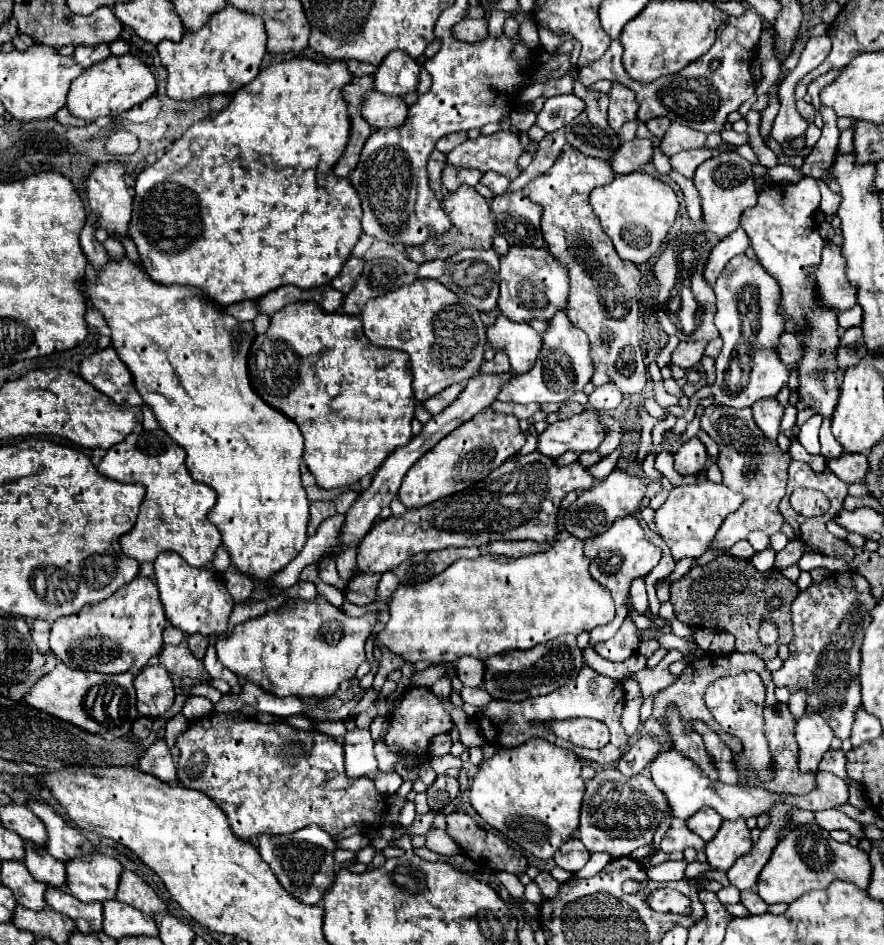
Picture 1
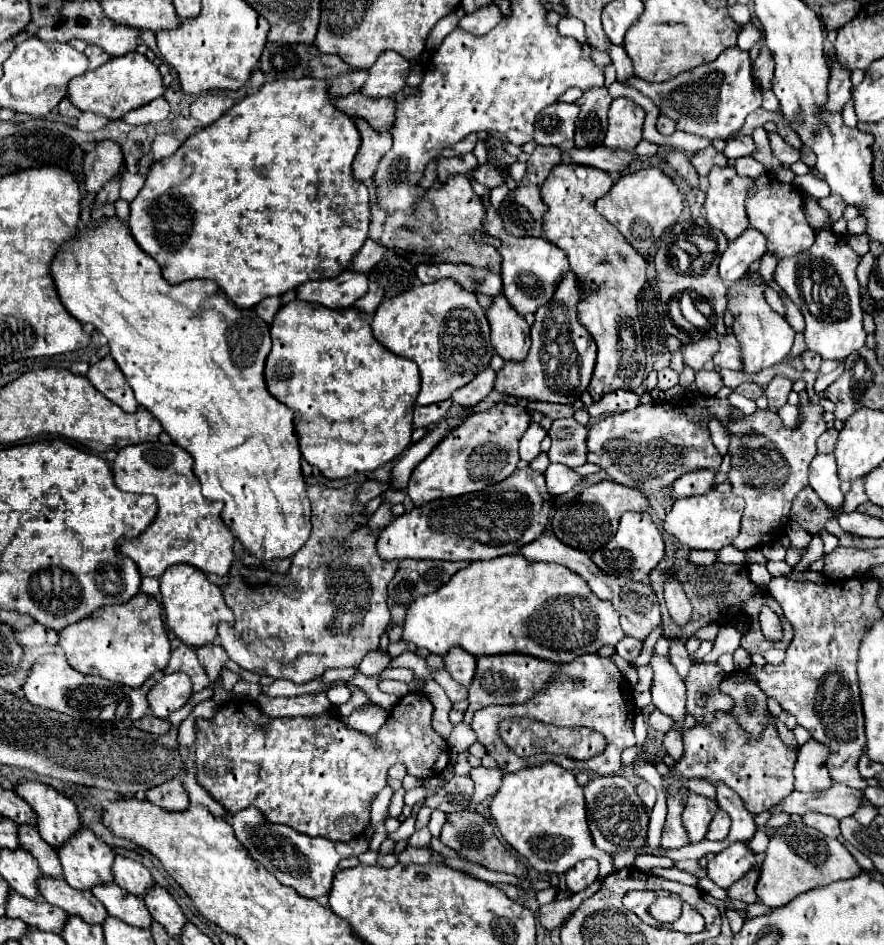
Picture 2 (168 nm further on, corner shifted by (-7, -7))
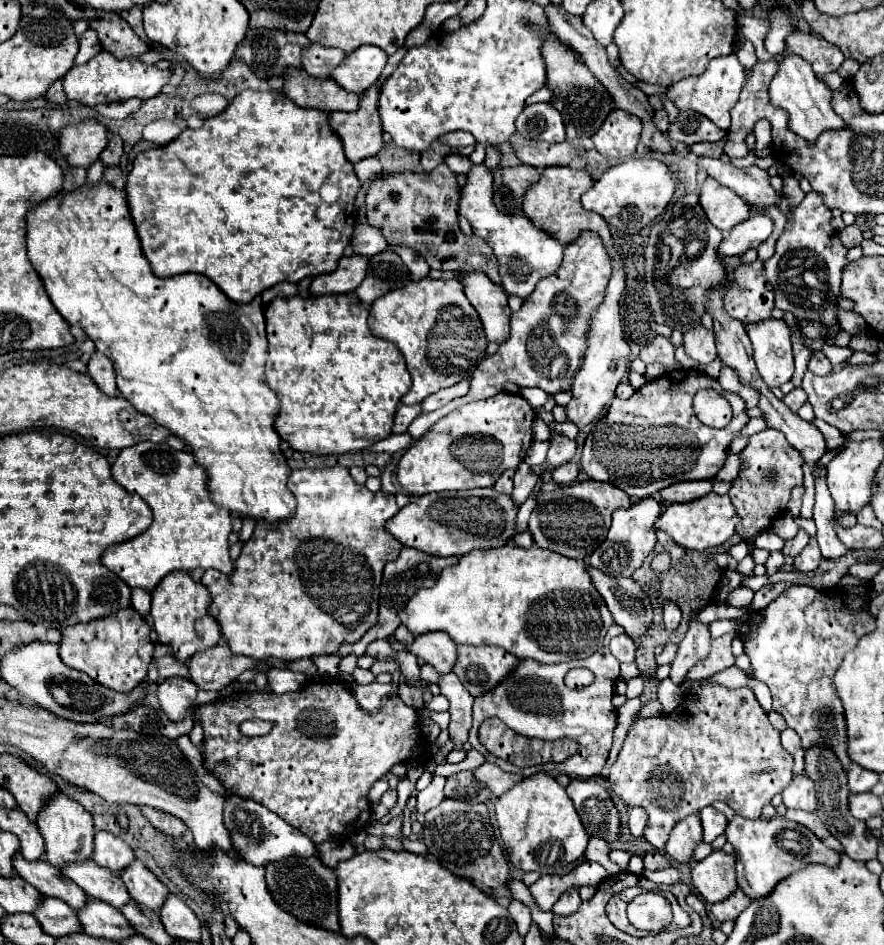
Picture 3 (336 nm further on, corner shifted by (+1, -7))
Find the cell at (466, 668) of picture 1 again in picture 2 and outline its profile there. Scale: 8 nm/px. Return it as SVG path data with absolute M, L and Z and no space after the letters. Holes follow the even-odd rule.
M452 647L444 657L444 669L452 675L452 679L456 679L460 685L470 687L472 677L474 677L474 669L476 669L476 657L470 655L468 651L460 649L460 647Z

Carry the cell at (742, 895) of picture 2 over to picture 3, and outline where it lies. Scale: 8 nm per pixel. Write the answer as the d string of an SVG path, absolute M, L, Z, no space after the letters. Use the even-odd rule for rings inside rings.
M736 889L728 899L714 903L710 911L722 923L722 921L728 921L728 919L736 919L750 903L752 903L752 899L748 895L744 895L740 889Z

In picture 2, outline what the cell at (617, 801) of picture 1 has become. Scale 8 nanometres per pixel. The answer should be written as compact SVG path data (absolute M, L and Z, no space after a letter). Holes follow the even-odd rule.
M620 775L592 779L584 787L584 797L586 797L590 833L598 849L606 853L614 853L616 849L632 849L644 845L648 833L648 815L640 797L636 795L636 789L628 779Z

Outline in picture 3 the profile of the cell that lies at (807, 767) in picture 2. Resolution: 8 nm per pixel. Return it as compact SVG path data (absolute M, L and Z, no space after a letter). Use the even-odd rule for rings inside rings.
M806 773L796 775L792 779L792 783L782 791L782 799L786 807L802 809L802 811L816 811L814 783L808 779Z

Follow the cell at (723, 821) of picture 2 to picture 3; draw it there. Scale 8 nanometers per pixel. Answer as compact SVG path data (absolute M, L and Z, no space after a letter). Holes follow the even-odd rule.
M704 807L700 811L700 819L702 819L706 843L712 843L718 835L722 835L726 829L726 823L728 823L728 819L720 811L716 811L714 807Z

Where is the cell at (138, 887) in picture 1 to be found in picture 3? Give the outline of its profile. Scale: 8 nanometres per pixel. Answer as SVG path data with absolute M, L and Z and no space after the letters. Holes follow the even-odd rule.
M98 831L94 837L94 845L96 845L96 853L92 855L92 859L100 867L110 869L112 873L120 873L134 861L132 849L120 837L112 833Z

